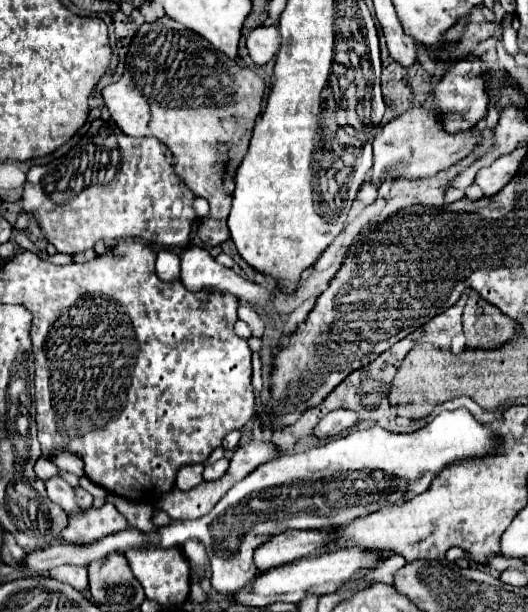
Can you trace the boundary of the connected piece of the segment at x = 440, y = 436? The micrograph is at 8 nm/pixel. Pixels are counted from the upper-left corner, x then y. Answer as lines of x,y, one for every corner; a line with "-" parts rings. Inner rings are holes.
466,409
442,411
426,427
404,435
390,433
382,427
352,431
340,439
330,441
328,445
310,449
306,453
284,453
268,463
262,463
260,467
256,467
256,471
238,481
208,515
196,521
172,521
168,527
162,527
158,531
160,547
180,547
186,539
198,537
206,545
212,563
212,587
222,595
234,595
240,587
244,587
258,575
258,569
252,559
254,549
260,547
260,543
272,539
272,535
280,535
280,531
290,529
320,529
350,523
358,517
370,515
382,507
398,503
406,493
406,485
420,477
424,471
438,475
446,465
454,461
486,457
492,451
496,451
496,447
498,441
492,429
482,423
476,423
476,419

